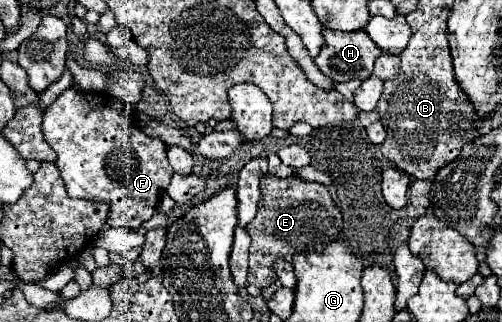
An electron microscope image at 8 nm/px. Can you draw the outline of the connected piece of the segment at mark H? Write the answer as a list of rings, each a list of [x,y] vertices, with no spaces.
[[[325,28],[323,36],[325,44],[319,58],[315,58],[315,64],[327,78],[337,84],[353,78],[365,80],[373,74],[373,62],[381,50],[371,42],[365,30],[335,32]]]

